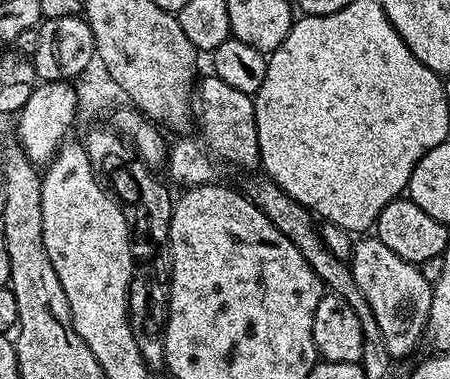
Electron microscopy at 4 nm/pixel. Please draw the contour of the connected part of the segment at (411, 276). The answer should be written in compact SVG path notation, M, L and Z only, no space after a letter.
M374 234L355 239L354 252L348 263L356 278L356 286L360 286L360 294L364 294L368 306L372 306L388 354L393 358L408 355L417 344L423 343L428 310L432 310L434 297L433 287L424 278L419 265L408 263L400 258L400 254L392 254L392 250L388 250L388 246Z

